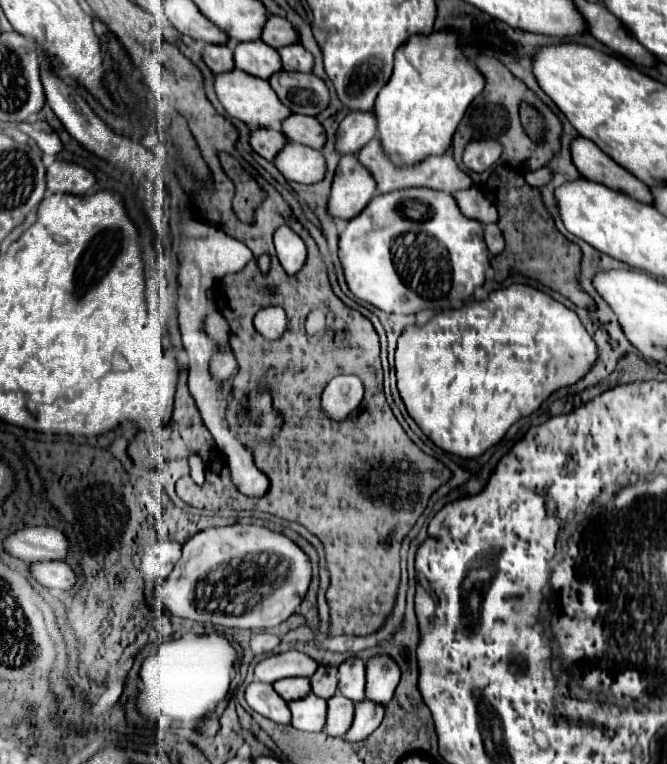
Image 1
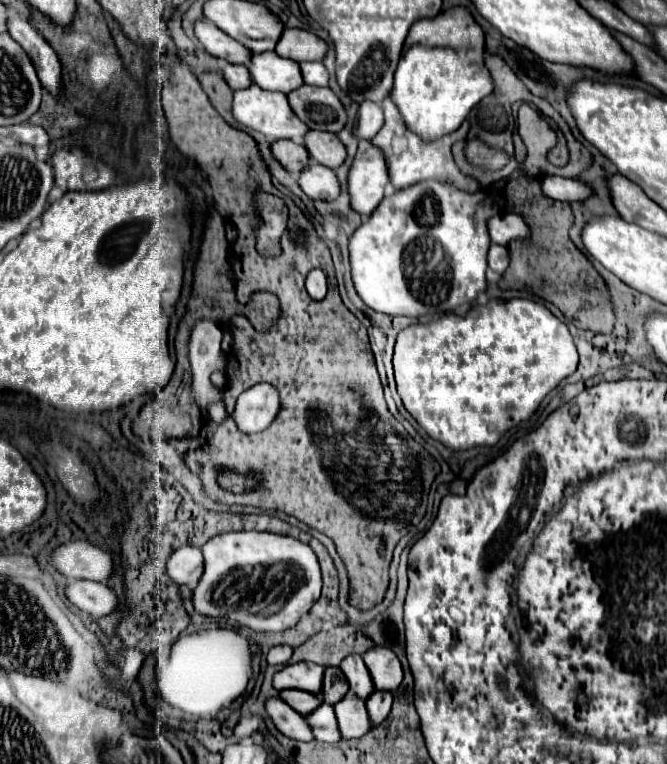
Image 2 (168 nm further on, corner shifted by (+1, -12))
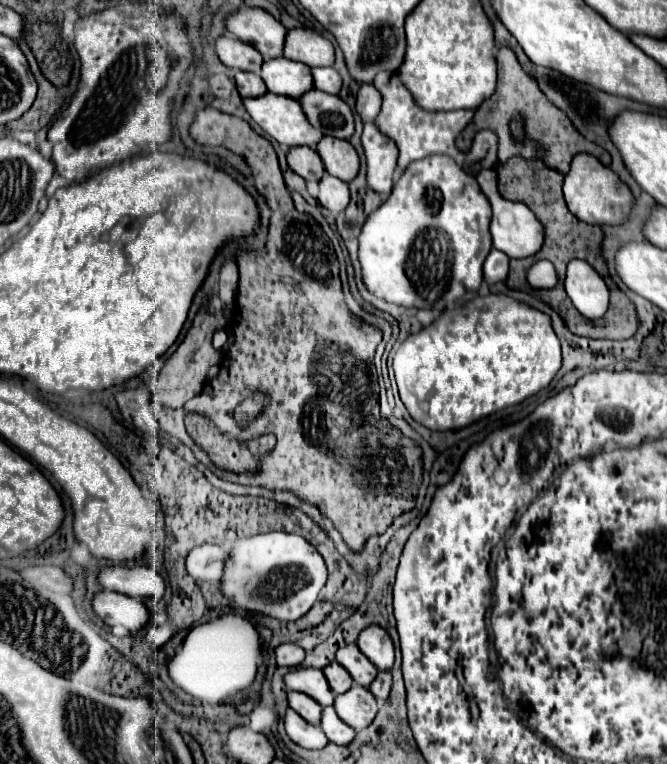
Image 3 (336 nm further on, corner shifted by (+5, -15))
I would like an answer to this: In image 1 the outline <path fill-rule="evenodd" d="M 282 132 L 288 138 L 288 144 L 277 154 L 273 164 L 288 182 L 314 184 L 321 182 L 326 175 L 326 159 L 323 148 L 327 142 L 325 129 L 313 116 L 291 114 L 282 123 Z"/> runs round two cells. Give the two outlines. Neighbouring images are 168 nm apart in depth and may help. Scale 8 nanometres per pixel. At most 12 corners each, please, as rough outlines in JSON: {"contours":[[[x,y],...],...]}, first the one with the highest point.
{"contours":[[[291,114],[283,121],[288,142],[322,151],[323,125],[313,116]],[[288,142],[273,164],[289,183],[319,183],[323,152]]]}

